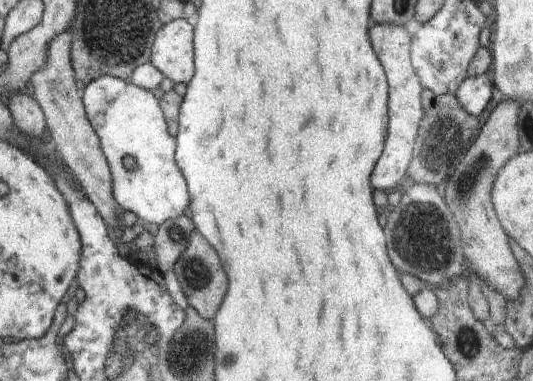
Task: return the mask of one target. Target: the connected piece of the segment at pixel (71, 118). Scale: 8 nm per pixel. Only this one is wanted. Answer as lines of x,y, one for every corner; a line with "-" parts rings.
69,29
50,41
48,61
44,69
36,71
30,77
31,96
44,113
46,125
52,137
52,147
58,157
74,175
76,182
86,193
86,197
94,203
104,223
108,227
120,227
119,208
113,196
111,171
102,153
98,136
95,134
93,121
87,118
82,96
77,89
71,64
71,43
72,34

